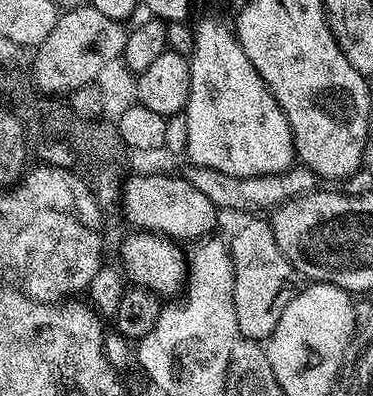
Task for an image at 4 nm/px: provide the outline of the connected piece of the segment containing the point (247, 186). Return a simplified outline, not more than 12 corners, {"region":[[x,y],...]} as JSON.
{"region":[[301,164],[231,176],[190,165],[183,176],[217,210],[267,212],[319,182]]}

